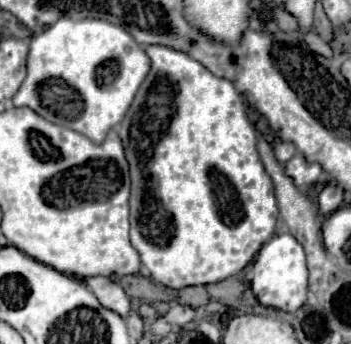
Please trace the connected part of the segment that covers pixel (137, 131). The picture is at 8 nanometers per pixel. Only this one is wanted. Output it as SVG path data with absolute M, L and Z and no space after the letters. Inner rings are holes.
M151 44L145 48L147 56L151 58L151 72L141 84L139 92L135 94L135 100L125 116L125 120L119 126L119 138L125 148L125 158L129 162L129 176L131 176L131 196L129 196L129 222L131 222L131 238L133 248L139 252L143 266L149 270L151 278L159 284L165 284L169 288L185 288L185 286L197 286L197 284L213 284L221 282L229 276L239 274L259 252L259 248L273 236L275 224L277 224L277 202L273 192L273 182L269 174L265 172L265 166L257 152L257 134L255 128L249 124L245 114L245 104L241 94L235 90L231 80L213 76L201 62L193 60L189 54L181 50L173 50L169 46Z

